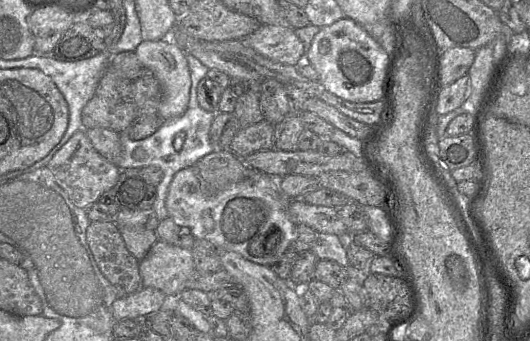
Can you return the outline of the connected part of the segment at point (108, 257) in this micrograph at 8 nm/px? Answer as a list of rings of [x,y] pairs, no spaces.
[[[91,221],[86,239],[99,270],[114,286],[117,298],[144,287],[139,263],[127,249],[118,225],[113,221]]]

